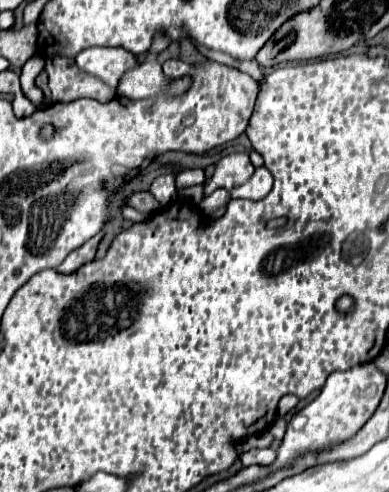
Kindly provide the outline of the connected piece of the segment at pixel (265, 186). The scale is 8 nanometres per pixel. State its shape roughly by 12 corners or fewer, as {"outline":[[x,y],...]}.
{"outline":[[266,167],[230,191],[230,199],[264,199],[272,189]]}

